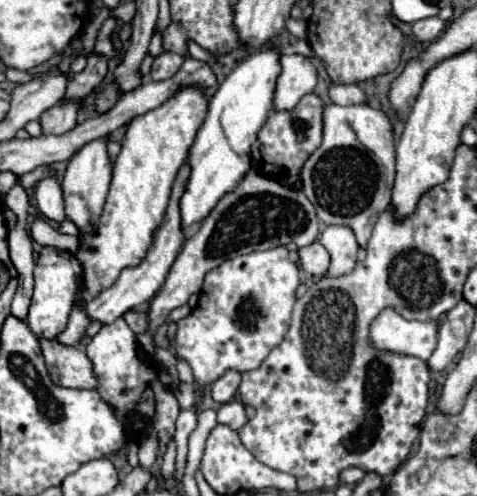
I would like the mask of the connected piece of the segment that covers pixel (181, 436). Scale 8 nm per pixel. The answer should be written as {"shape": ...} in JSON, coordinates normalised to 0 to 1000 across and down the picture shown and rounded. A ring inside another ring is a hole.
{"shape":[[[382,829],[369,845],[365,881],[369,881],[369,893],[373,893],[373,921],[369,921],[373,966],[382,962],[382,938],[390,938],[390,889],[394,889],[394,877],[407,869],[411,841],[415,841],[415,833],[407,833],[407,829]]]}

